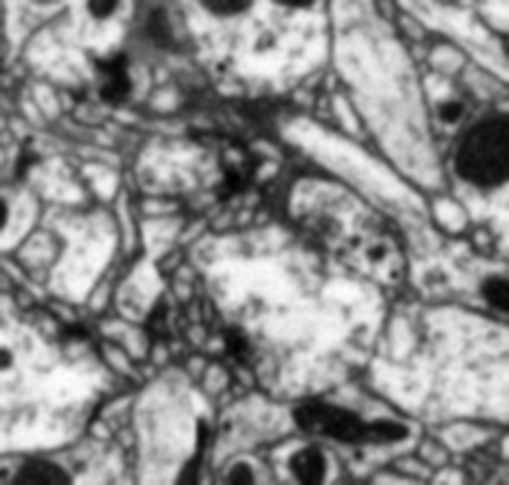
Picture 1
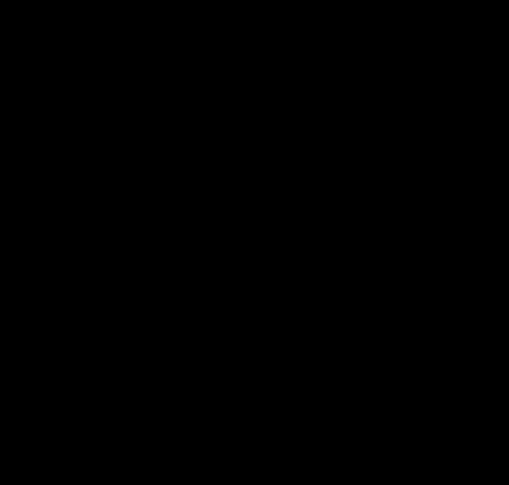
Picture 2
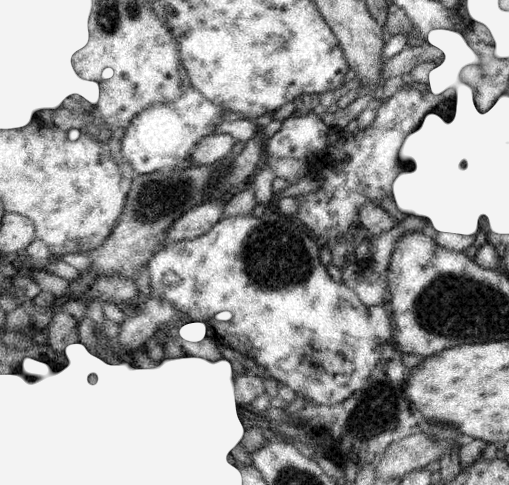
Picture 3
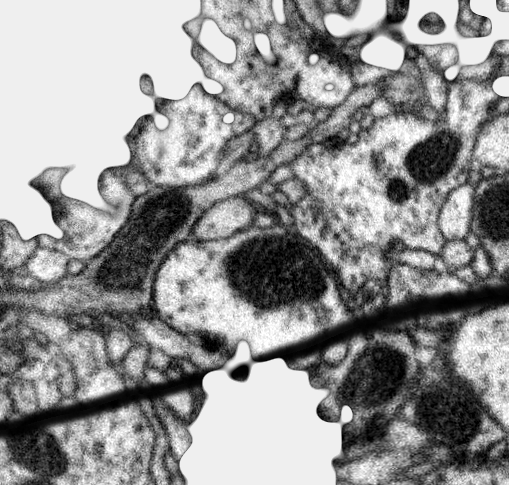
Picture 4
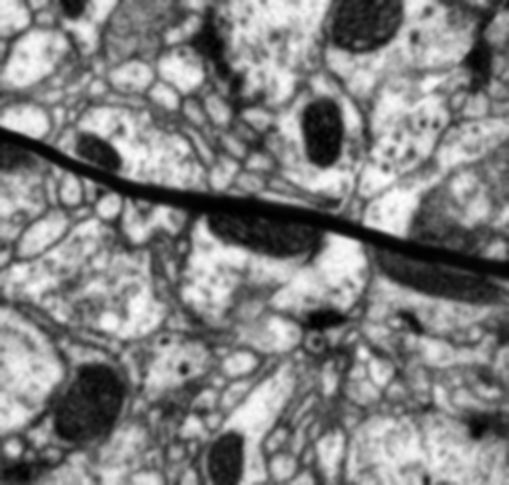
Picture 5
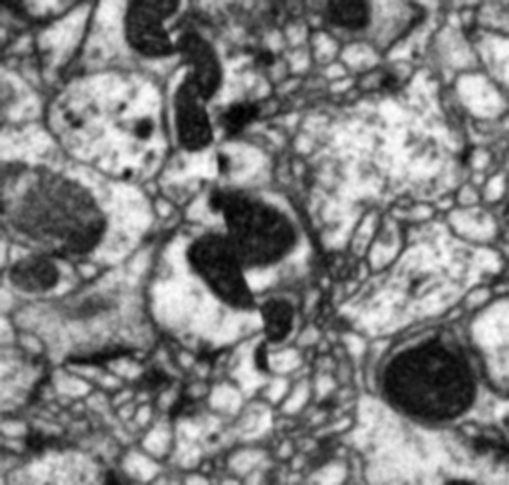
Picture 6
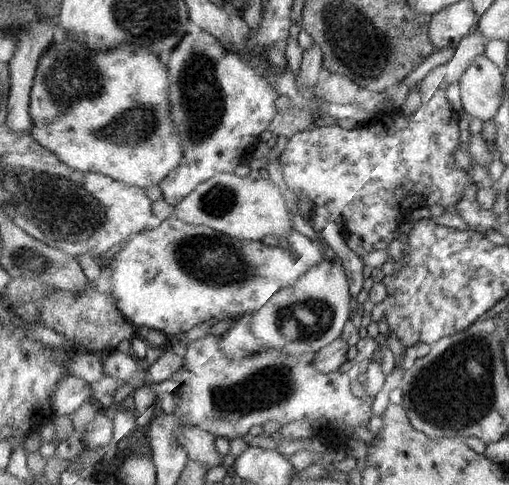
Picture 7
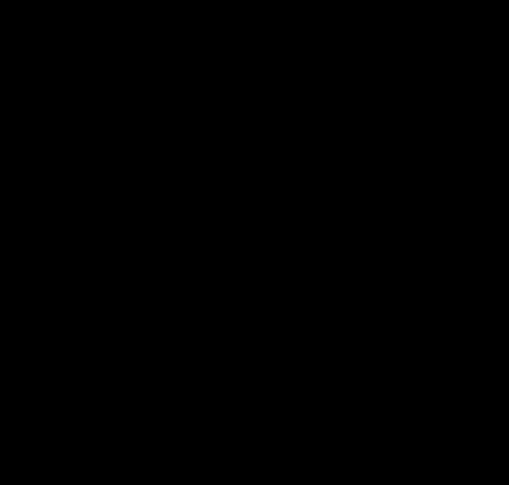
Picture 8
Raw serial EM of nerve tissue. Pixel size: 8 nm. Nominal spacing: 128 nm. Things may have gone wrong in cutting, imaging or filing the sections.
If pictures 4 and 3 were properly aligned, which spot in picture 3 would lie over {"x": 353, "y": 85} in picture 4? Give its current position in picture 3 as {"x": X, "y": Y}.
{"x": 360, "y": 71}

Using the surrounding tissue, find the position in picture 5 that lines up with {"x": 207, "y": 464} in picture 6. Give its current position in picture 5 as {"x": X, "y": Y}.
{"x": 289, "y": 433}

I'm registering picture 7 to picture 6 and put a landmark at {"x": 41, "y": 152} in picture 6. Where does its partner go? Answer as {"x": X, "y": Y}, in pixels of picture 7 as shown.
{"x": 21, "y": 145}

